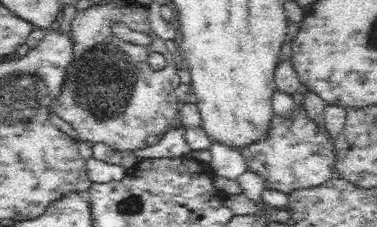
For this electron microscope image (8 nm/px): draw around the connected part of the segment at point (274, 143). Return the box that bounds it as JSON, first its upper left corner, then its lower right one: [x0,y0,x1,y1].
[239,104,335,194]

